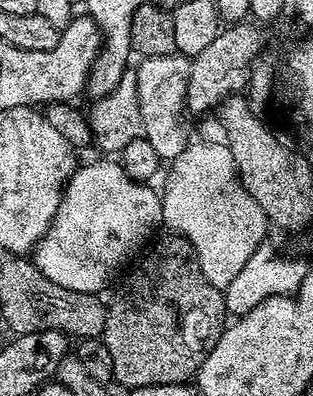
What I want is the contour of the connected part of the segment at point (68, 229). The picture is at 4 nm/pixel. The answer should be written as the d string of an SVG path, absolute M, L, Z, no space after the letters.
M101 158L94 164L82 163L74 171L73 176L66 184L61 194L59 210L55 218L49 223L45 237L37 243L35 249L35 263L37 268L51 282L63 286L67 290L80 292L100 293L100 288L109 284L109 279L117 272L117 267L129 256L129 251L136 244L141 244L153 232L153 227L162 223L161 214L162 197L145 182L138 182L122 170L120 163L113 158Z

